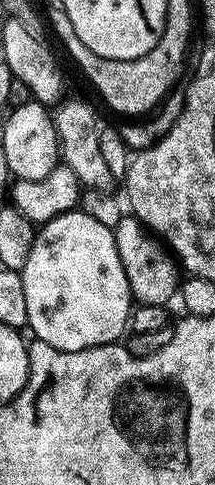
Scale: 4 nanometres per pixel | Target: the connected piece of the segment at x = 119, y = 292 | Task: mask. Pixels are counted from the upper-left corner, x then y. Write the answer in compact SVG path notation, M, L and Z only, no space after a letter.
M73 209L55 215L33 234L26 269L20 272L20 276L22 289L26 289L28 327L39 342L54 345L54 349L77 351L115 343L129 326L134 298L115 244L113 228L94 221L94 217L86 217L84 211Z

